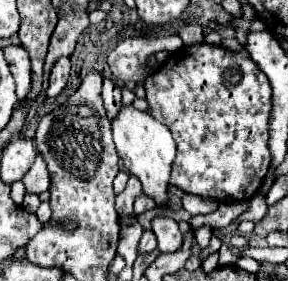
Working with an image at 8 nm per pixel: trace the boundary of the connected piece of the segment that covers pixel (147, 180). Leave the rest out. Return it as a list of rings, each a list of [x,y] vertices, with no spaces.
[[[132,105],[122,107],[118,117],[112,121],[112,133],[114,133],[114,143],[118,149],[118,155],[128,169],[130,175],[138,177],[142,183],[144,195],[156,201],[156,207],[166,209],[168,207],[168,185],[170,185],[170,167],[176,155],[176,143],[172,139],[172,133],[166,125],[150,117],[146,111],[138,111]]]

